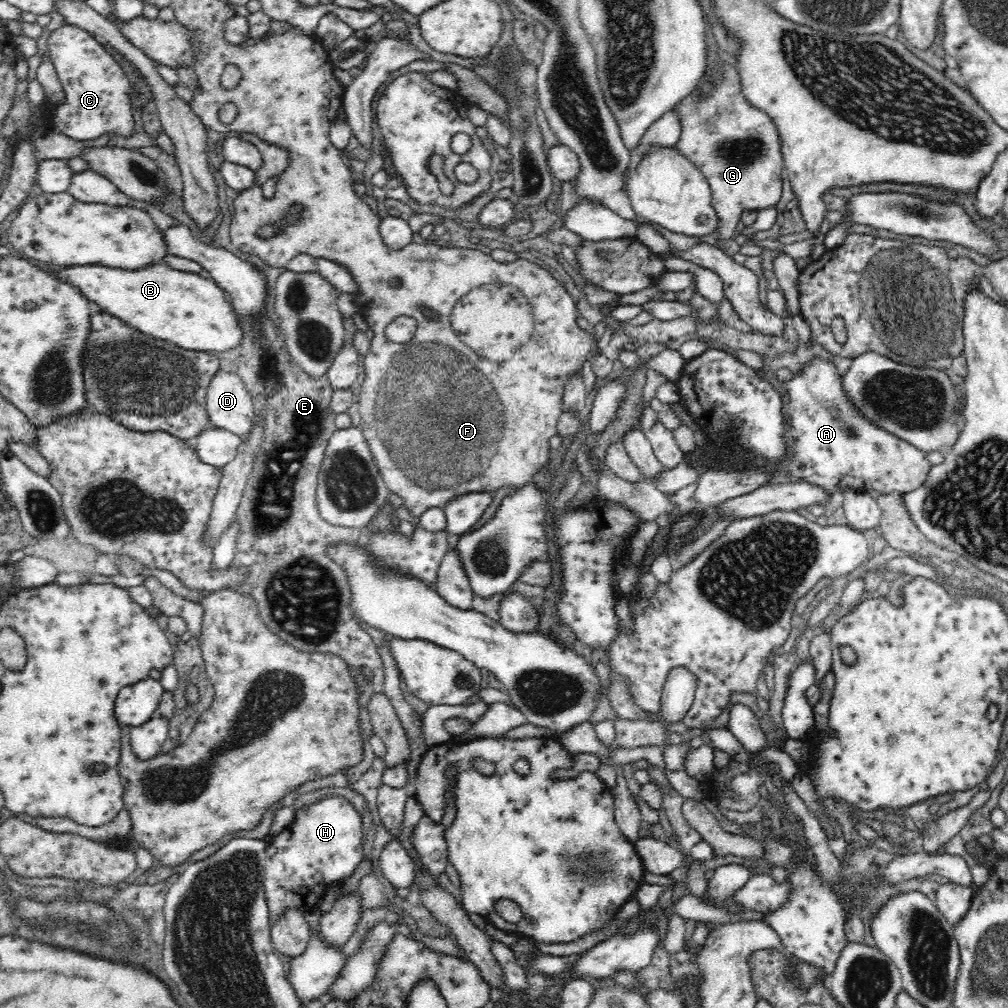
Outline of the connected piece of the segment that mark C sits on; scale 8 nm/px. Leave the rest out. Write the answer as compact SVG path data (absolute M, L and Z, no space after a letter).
M68 23L48 38L48 57L64 87L66 100L56 108L54 126L70 138L82 141L100 138L104 132L132 132L132 108L128 98L128 76L86 29Z

